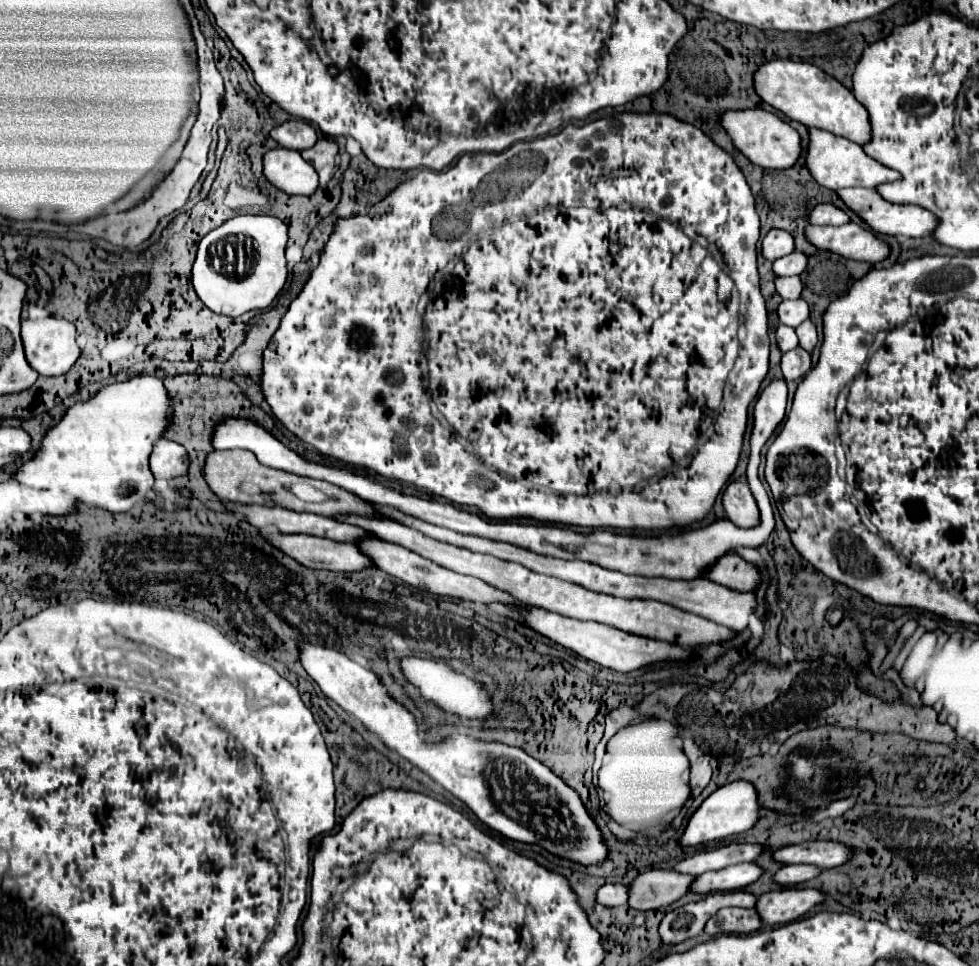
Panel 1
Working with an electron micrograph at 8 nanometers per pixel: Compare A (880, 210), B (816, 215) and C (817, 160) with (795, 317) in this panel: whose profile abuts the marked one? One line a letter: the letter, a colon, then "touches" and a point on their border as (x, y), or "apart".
A: apart
B: apart
C: apart

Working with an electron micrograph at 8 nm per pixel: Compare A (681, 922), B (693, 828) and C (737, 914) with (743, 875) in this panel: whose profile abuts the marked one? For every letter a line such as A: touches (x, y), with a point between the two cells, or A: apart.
A: touches (724, 891)
B: apart
C: apart

